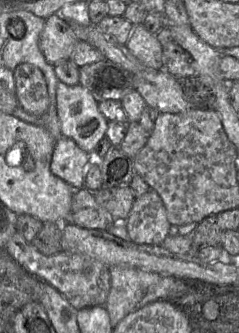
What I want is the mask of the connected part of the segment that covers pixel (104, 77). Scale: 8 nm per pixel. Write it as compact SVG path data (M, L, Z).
M102 60L79 67L80 83L97 102L121 101L124 96L136 90L133 74L122 66Z

